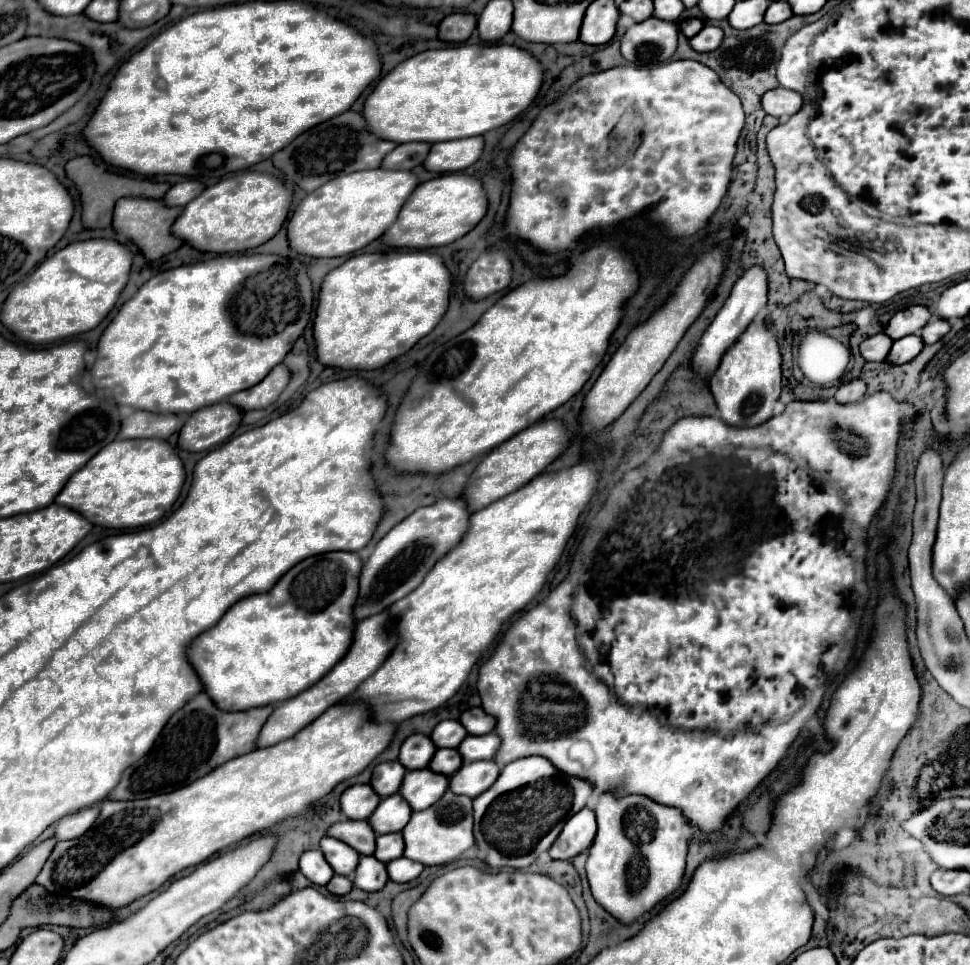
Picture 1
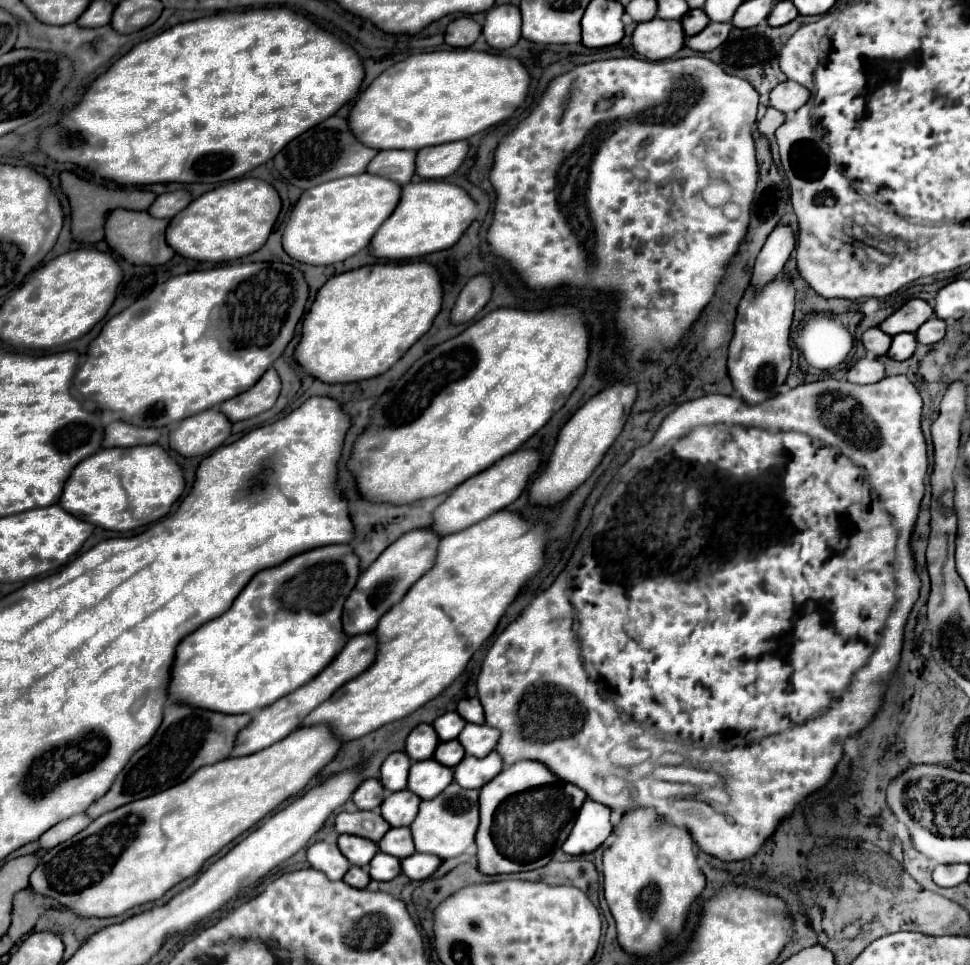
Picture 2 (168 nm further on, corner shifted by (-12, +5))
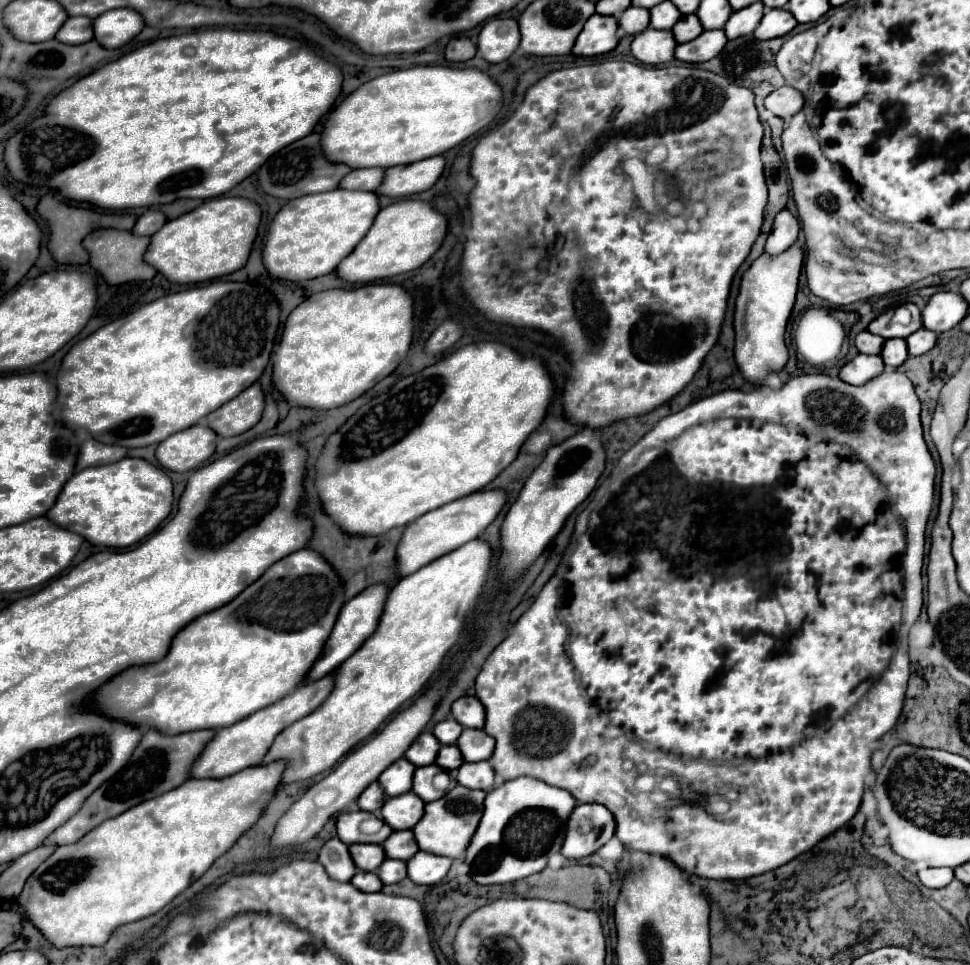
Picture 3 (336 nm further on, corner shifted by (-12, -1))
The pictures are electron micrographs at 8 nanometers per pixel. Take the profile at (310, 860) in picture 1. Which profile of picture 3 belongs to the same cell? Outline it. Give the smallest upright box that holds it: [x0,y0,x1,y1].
[318,837,358,881]

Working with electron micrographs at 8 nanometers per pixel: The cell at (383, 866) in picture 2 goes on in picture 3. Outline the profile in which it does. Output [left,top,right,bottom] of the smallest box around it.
[378,859,408,883]

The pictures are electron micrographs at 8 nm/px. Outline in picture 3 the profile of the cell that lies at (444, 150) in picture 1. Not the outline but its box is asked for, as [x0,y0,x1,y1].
[376,157,444,199]

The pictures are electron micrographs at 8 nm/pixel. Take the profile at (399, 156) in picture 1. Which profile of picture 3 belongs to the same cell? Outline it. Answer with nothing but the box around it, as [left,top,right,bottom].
[340,167,386,191]

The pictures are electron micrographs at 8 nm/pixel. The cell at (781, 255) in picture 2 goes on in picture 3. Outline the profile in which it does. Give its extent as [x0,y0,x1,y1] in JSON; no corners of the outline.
[764,209,800,255]

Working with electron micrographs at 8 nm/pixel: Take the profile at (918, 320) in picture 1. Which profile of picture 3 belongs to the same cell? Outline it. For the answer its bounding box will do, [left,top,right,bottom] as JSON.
[868,303,922,339]

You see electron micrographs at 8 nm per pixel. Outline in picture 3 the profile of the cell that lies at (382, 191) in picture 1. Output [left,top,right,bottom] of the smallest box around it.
[262,189,378,281]

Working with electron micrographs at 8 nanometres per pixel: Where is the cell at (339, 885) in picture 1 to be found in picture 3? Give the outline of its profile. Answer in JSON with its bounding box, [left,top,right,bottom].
[352,871,384,893]

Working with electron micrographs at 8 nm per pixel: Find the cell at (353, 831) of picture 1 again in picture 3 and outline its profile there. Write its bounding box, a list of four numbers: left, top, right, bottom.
[336,811,392,845]

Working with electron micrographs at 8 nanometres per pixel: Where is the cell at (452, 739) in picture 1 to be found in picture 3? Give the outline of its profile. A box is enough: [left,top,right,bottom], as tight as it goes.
[432,719,464,745]

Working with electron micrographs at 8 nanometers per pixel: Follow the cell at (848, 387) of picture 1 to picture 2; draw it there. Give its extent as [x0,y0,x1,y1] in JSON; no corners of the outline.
[848,357,884,385]

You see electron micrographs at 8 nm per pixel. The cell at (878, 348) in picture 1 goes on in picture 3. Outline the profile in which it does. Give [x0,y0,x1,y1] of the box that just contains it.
[856,331,884,355]

